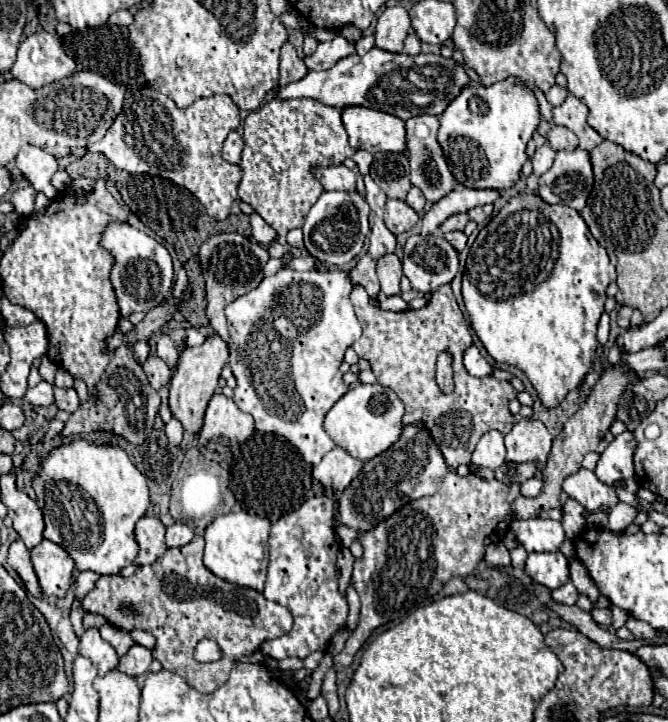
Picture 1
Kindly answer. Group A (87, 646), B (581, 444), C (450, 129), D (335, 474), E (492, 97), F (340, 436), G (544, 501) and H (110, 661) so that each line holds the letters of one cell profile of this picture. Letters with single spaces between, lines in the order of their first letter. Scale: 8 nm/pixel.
A H
B G
C E
D
F

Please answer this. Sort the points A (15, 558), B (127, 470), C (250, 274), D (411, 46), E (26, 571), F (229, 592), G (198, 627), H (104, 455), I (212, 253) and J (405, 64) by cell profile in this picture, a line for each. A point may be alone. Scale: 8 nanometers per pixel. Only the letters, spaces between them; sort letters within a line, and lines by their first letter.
A E
B H
C I
D
F G
J

